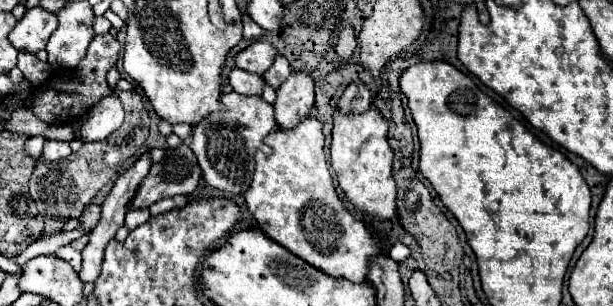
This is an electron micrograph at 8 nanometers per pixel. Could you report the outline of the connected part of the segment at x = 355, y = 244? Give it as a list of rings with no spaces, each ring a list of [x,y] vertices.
[[[313,116],[303,118],[293,130],[275,130],[269,134],[265,144],[273,148],[273,154],[265,156],[257,152],[257,166],[251,190],[245,192],[245,202],[265,236],[287,248],[297,258],[327,276],[367,282],[369,262],[383,254],[383,246],[337,196],[327,170],[323,142],[321,122]]]

